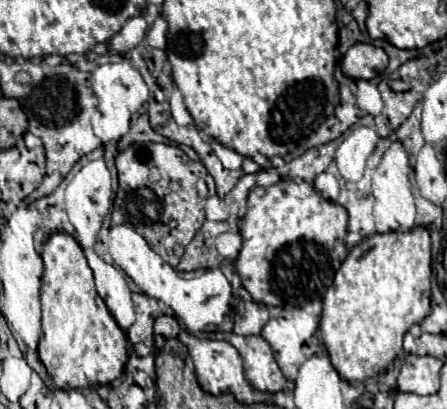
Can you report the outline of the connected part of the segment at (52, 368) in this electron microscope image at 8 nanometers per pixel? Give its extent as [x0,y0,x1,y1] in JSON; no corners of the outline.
[38,231,129,389]

